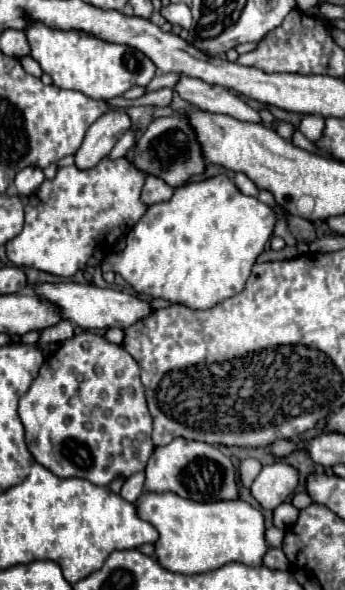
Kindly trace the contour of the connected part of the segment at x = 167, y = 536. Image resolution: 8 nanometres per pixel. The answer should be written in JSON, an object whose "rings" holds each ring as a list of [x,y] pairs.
{"rings":[[[148,491],[138,497],[136,511],[140,519],[156,527],[160,537],[154,543],[154,557],[172,573],[206,573],[232,561],[256,567],[262,565],[262,557],[268,549],[268,543],[264,541],[266,527],[262,513],[240,499],[198,503],[182,499],[176,493]]]}

